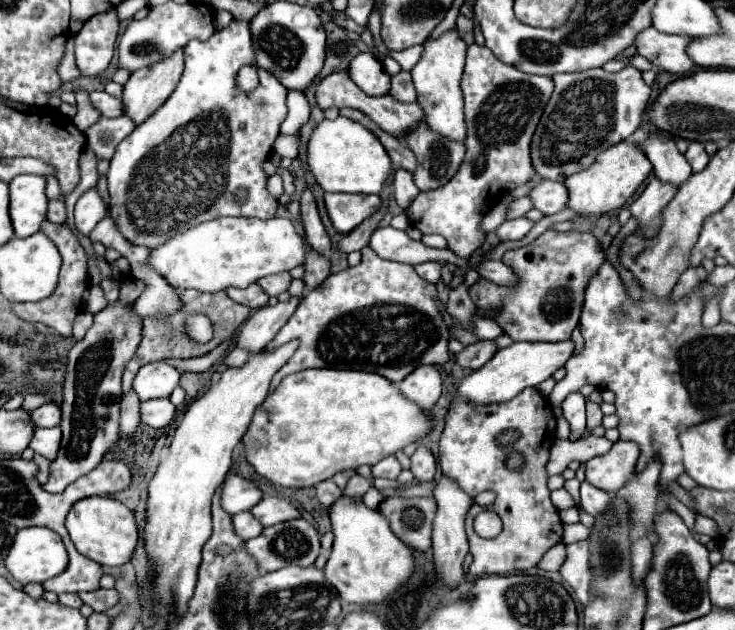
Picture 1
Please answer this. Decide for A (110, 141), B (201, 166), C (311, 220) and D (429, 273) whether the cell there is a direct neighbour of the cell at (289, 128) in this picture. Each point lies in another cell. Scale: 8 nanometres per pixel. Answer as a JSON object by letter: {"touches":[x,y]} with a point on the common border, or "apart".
{"A":"apart","B":{"touches":[286,113]},"C":"apart","D":"apart"}

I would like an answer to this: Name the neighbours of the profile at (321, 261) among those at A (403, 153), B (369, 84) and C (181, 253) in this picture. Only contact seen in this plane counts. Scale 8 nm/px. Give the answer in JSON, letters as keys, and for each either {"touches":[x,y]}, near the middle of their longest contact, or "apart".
{"A":"apart","B":"apart","C":{"touches":[305,255]}}

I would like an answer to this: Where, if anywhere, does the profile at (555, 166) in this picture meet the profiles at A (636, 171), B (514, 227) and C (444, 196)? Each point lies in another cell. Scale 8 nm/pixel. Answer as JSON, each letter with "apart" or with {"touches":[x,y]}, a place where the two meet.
{"A":{"touches":[594,159]},"B":"apart","C":{"touches":[536,127]}}

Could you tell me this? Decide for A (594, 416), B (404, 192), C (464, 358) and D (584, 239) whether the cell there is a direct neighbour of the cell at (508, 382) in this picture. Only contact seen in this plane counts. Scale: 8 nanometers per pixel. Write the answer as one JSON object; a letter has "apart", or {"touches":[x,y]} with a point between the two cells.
{"A":"apart","B":"apart","C":{"touches":[486,362]},"D":{"touches":[542,340]}}

